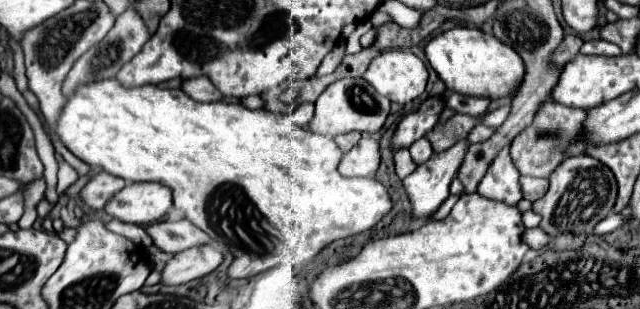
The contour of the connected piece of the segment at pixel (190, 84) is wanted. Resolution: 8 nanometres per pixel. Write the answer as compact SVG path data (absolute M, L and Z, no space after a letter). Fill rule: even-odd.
M191 78L183 82L183 92L197 102L219 102L225 96L209 82L209 78Z

